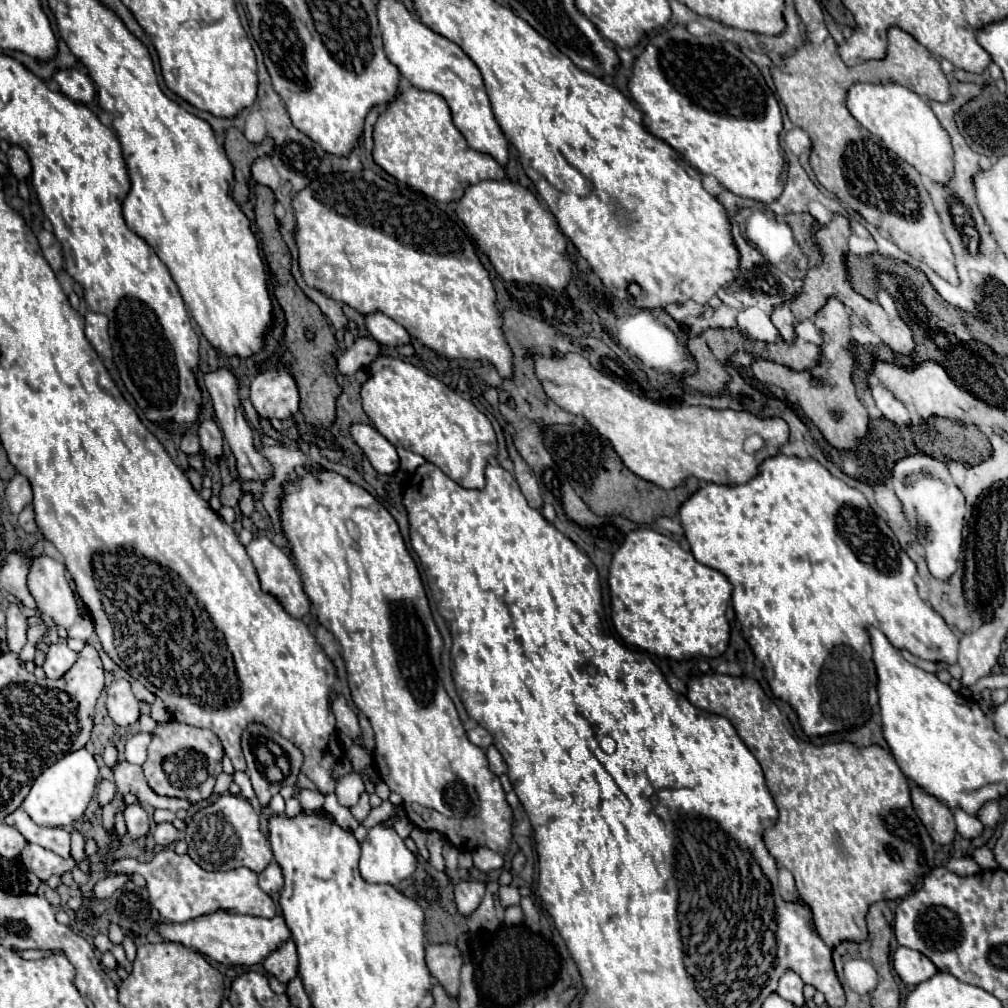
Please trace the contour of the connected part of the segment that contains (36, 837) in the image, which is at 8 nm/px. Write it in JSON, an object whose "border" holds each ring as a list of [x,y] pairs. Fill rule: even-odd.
{"border":[[[22,809],[6,815],[4,823],[16,827],[28,841],[38,843],[38,845],[42,845],[44,849],[54,851],[54,853],[60,855],[60,857],[70,857],[70,833],[68,833],[68,831],[64,831],[64,829],[60,829],[60,827],[54,827],[54,829],[40,827],[40,825],[36,825],[36,823],[26,815],[26,811],[22,811]]]}

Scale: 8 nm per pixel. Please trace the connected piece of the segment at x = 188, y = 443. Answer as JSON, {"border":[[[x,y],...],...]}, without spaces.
{"border":[[[186,432],[183,435],[183,441],[180,442],[179,448],[188,456],[196,455],[201,452],[199,438],[196,434]]]}

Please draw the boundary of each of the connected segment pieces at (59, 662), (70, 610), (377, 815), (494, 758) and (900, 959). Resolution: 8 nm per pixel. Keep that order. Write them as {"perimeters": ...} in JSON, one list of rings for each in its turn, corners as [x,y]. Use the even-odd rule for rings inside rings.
{"perimeters":[[[[56,643],[50,645],[46,661],[44,661],[44,671],[48,679],[60,679],[74,663],[76,663],[76,653],[66,645],[66,643]]],[[[46,555],[34,559],[28,573],[28,587],[42,617],[50,619],[54,625],[62,625],[64,629],[70,629],[78,621],[76,595],[66,581],[66,569],[62,563]]],[[[384,801],[380,807],[376,807],[376,809],[372,809],[372,811],[370,811],[370,815],[362,821],[362,825],[364,825],[366,829],[370,829],[370,827],[374,827],[376,823],[388,821],[392,813],[394,813],[394,805],[392,805],[390,801]]],[[[490,745],[490,747],[486,749],[486,755],[488,755],[488,761],[490,761],[490,771],[494,771],[496,775],[506,773],[506,763],[504,763],[502,755],[498,753],[498,749],[496,749],[494,745]]],[[[898,947],[894,953],[894,969],[908,987],[916,987],[938,973],[936,965],[928,957],[908,947]]]]}

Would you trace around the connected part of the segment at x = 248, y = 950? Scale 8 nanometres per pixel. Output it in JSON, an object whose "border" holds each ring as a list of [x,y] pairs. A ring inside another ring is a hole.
{"border":[[[228,911],[208,913],[208,915],[202,915],[184,923],[160,921],[160,923],[154,923],[154,929],[158,931],[162,939],[196,949],[202,955],[228,967],[230,965],[256,965],[264,961],[266,955],[270,955],[270,951],[278,949],[286,939],[290,939],[290,929],[286,927],[282,915],[276,915],[272,919],[262,919],[262,917],[250,917],[250,915],[236,915]]]}

